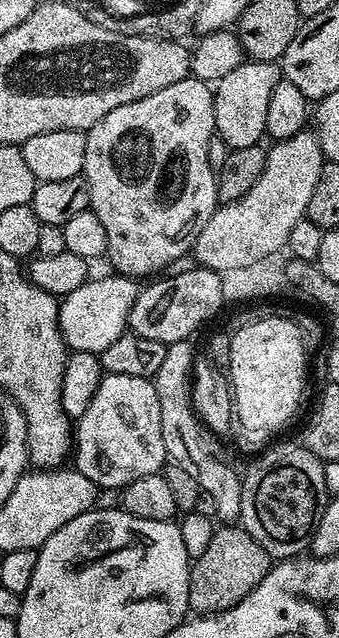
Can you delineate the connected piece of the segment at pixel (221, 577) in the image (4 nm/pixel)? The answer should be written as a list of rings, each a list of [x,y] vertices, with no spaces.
[[[224,524],[216,529],[210,548],[202,552],[188,571],[188,604],[197,615],[217,614],[242,601],[274,565],[273,558],[239,524]]]

